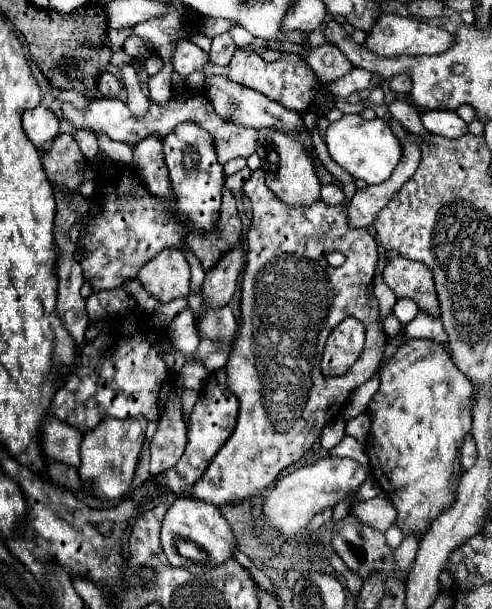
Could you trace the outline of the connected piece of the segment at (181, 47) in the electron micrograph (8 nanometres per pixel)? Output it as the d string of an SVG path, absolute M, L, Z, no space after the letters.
M177 40L171 62L177 74L189 76L191 72L203 72L209 60L207 60L207 54L199 46L191 44L189 40Z

